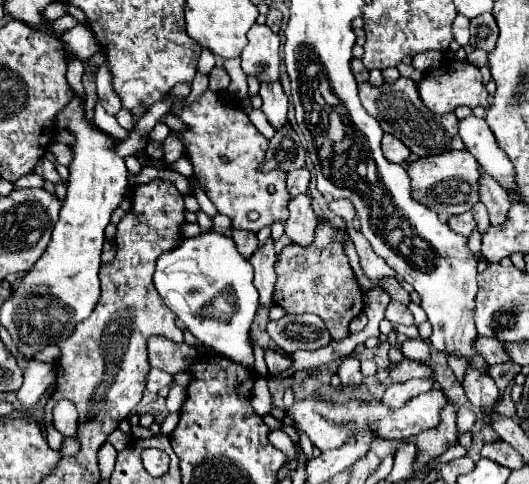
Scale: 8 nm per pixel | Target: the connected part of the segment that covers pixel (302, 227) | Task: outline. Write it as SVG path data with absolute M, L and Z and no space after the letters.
M296 195L290 205L290 217L286 221L286 235L292 239L292 243L308 247L314 237L314 229L320 223L320 217L314 213L310 205L308 195Z

